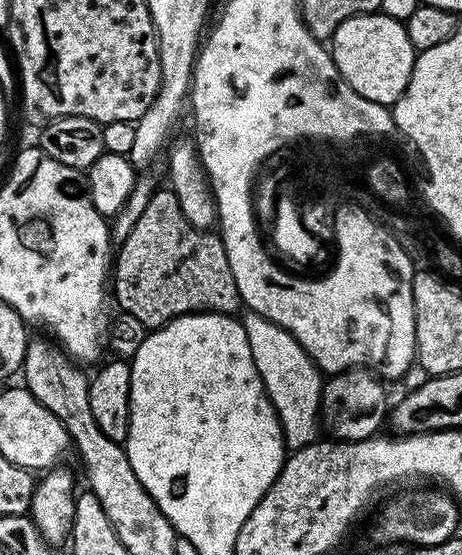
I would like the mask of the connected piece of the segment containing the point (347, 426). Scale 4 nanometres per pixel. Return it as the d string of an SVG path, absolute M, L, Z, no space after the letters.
M366 368L346 369L342 373L331 374L324 382L320 393L320 420L323 428L328 428L327 436L337 441L364 441L367 437L381 432L380 424L385 424L390 413L390 400L384 394L385 382L373 370Z

